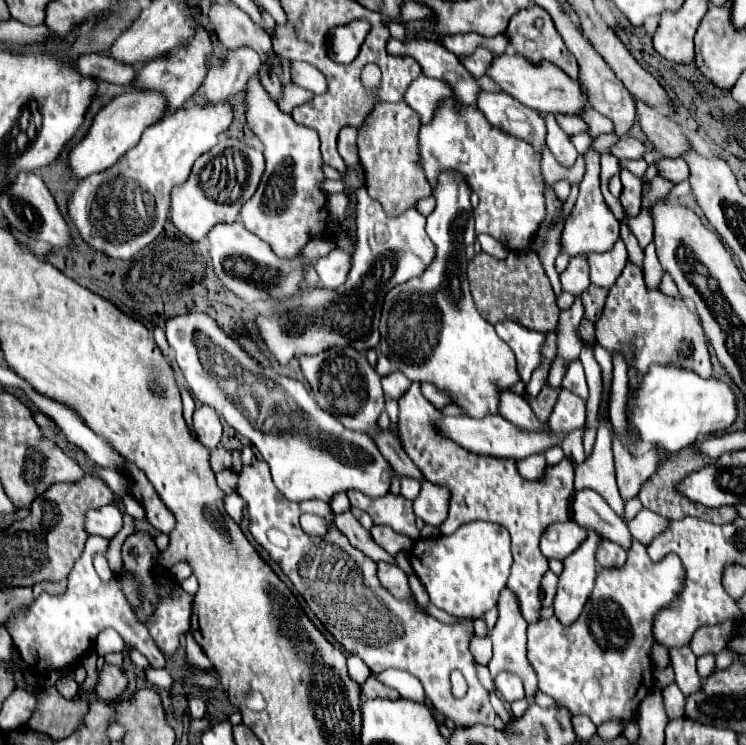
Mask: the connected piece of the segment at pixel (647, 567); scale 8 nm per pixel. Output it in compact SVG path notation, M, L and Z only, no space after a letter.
M633 539L627 549L625 567L607 567L597 573L595 587L591 597L587 599L579 619L571 627L563 627L555 617L539 619L537 623L529 623L527 627L527 661L533 667L539 691L553 697L557 703L567 707L573 715L587 715L595 725L601 725L611 719L633 721L637 715L639 703L653 687L653 667L649 659L649 651L655 643L651 623L653 615L669 605L673 597L683 587L683 565L679 557L669 555L667 559L653 563L647 555L645 545Z

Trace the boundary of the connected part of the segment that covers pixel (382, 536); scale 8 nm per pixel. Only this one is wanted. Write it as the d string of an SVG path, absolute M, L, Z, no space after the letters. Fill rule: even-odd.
M373 527L371 529L371 535L373 535L373 541L379 545L379 547L383 547L389 555L397 555L399 551L403 551L403 549L407 549L409 545L413 545L413 539L409 539L409 537L405 537L405 535L399 535L399 533L395 533L393 529L389 529L389 527Z

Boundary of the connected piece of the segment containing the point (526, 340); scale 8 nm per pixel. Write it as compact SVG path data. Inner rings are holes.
M499 321L495 325L495 331L515 353L517 371L521 375L521 381L527 385L533 369L541 363L541 347L545 341L545 333L525 329L515 321Z

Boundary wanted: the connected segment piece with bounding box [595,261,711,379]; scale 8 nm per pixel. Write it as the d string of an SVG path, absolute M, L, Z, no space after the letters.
M631 261L623 269L615 285L609 289L603 315L595 325L597 325L597 343L605 347L611 355L625 351L629 339L635 339L635 337L643 339L641 353L631 365L641 375L653 363L677 361L679 367L697 371L697 375L701 375L703 379L711 377L711 357L709 357L705 333L697 319L695 309L681 299L671 299L661 291L647 289L641 269Z

